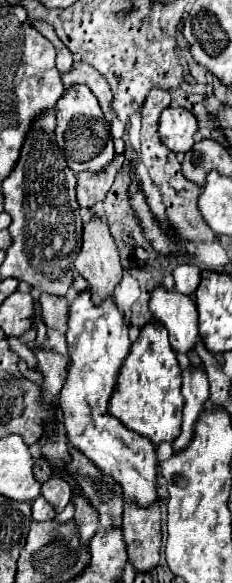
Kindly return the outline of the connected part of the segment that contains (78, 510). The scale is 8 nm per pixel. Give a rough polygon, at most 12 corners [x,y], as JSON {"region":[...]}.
{"region":[[73,496],[81,542],[89,544],[99,514],[87,498]]}

